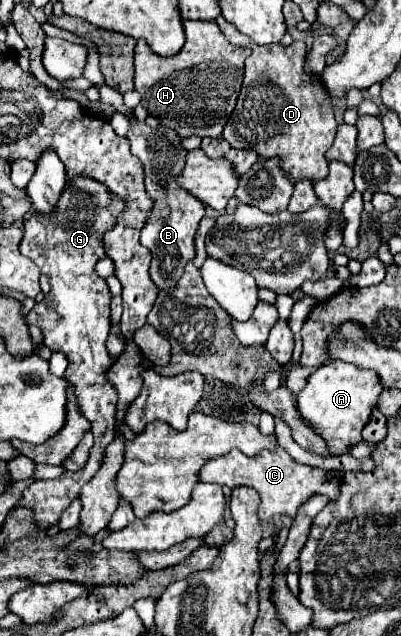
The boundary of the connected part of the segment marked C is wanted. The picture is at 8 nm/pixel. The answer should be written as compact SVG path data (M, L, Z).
M277 448L275 452L265 450L257 456L245 456L241 450L233 450L227 456L209 460L201 468L201 482L213 482L213 484L227 484L229 488L235 486L251 486L259 492L261 504L259 504L259 518L263 522L273 520L273 516L289 516L295 518L297 510L303 502L309 500L309 496L323 494L331 500L337 500L339 488L341 488L341 476L331 476L329 470L311 468L307 464L295 462L283 448Z

